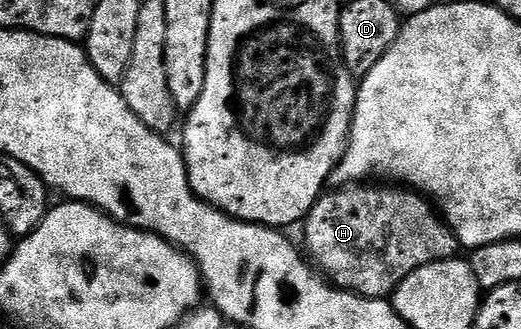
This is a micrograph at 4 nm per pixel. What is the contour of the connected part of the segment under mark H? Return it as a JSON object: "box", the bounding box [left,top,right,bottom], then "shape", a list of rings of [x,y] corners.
{"box":[304,183,460,299],"shape":[[[355,183],[323,192],[318,202],[310,208],[304,222],[307,249],[305,252],[308,257],[310,252],[309,260],[317,266],[321,276],[331,286],[354,293],[357,297],[386,299],[400,283],[404,283],[404,279],[408,279],[408,275],[412,275],[412,271],[433,261],[457,258],[460,246],[458,236],[452,232],[449,225],[436,212],[435,206],[423,194],[406,187],[373,189],[372,186],[370,183]]]}

